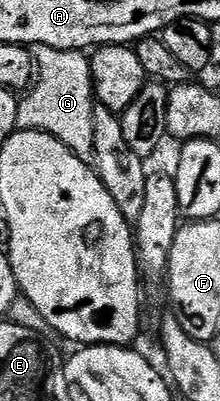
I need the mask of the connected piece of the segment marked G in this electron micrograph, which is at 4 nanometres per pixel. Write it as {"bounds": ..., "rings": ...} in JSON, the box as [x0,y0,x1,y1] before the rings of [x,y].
{"bounds":[18,45,94,162],"rings":[[[45,45],[34,49],[34,80],[21,100],[18,111],[18,130],[33,129],[58,139],[78,159],[91,162],[94,155],[94,100],[92,63],[83,52],[74,49],[55,49]]]}

